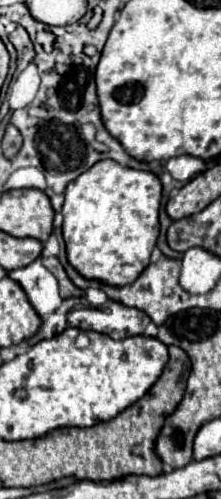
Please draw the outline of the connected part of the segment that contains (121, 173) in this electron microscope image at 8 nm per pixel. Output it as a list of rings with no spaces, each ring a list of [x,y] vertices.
[[[104,159],[74,179],[64,195],[62,233],[70,265],[86,279],[100,279],[116,287],[134,283],[150,265],[150,255],[156,247],[162,199],[160,179],[150,171],[122,167]]]

